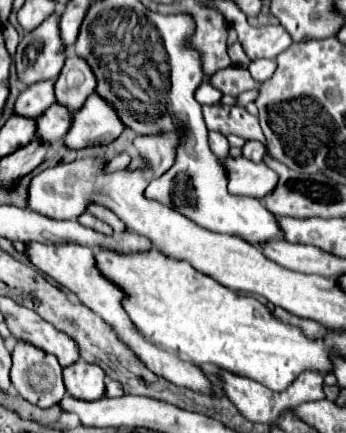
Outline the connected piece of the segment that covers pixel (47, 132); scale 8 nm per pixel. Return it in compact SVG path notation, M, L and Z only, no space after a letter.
M53 104L35 120L35 138L47 140L47 144L53 144L63 138L63 134L69 130L71 124L71 112L59 104Z

